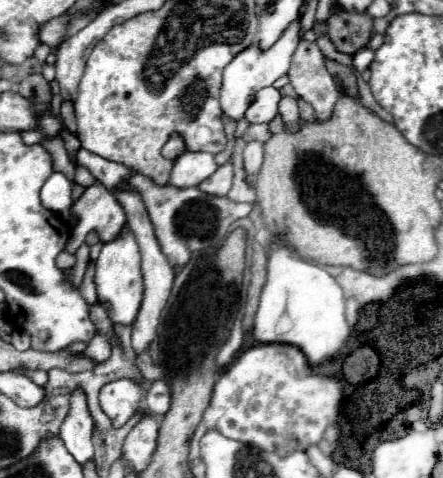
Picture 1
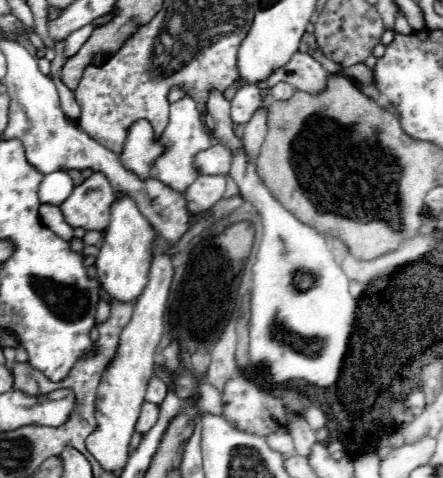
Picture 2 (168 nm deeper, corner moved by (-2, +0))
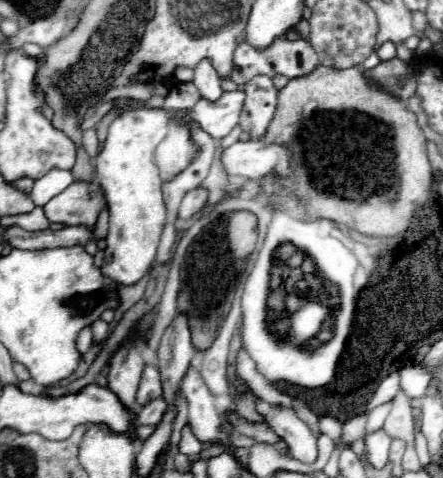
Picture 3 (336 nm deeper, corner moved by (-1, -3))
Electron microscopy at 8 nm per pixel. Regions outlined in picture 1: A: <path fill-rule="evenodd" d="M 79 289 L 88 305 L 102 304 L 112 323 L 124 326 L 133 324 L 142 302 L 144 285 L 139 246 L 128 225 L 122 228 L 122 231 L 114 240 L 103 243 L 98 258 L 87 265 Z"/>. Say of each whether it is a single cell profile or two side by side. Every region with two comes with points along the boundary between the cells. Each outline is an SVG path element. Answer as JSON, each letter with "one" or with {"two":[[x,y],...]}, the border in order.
{"A":{"two":[[94,262],[93,282],[99,303]]}}

